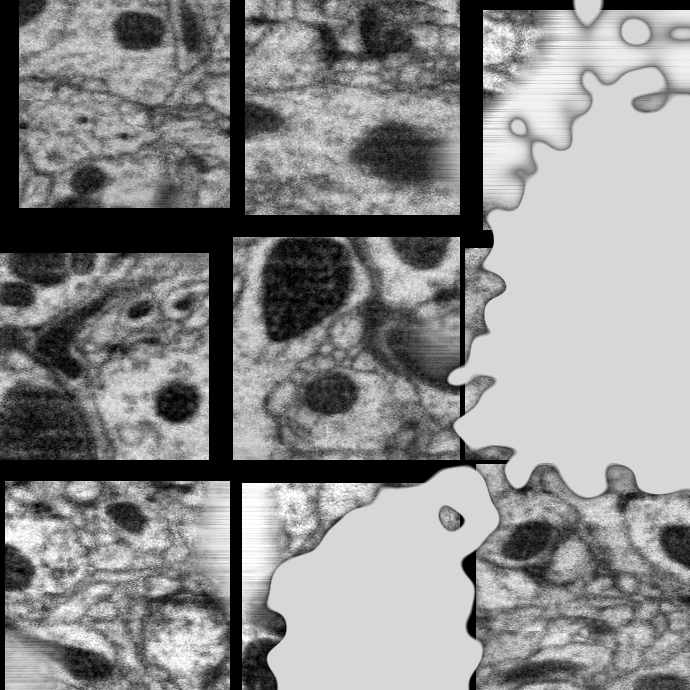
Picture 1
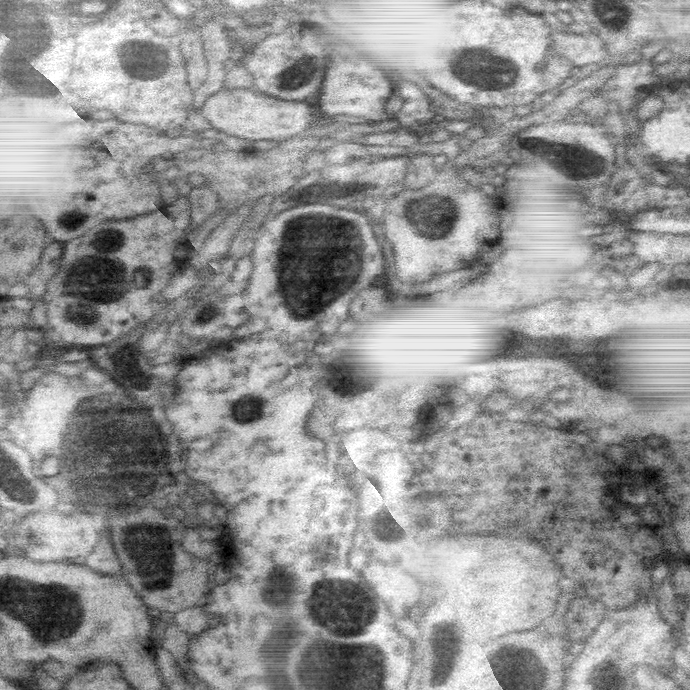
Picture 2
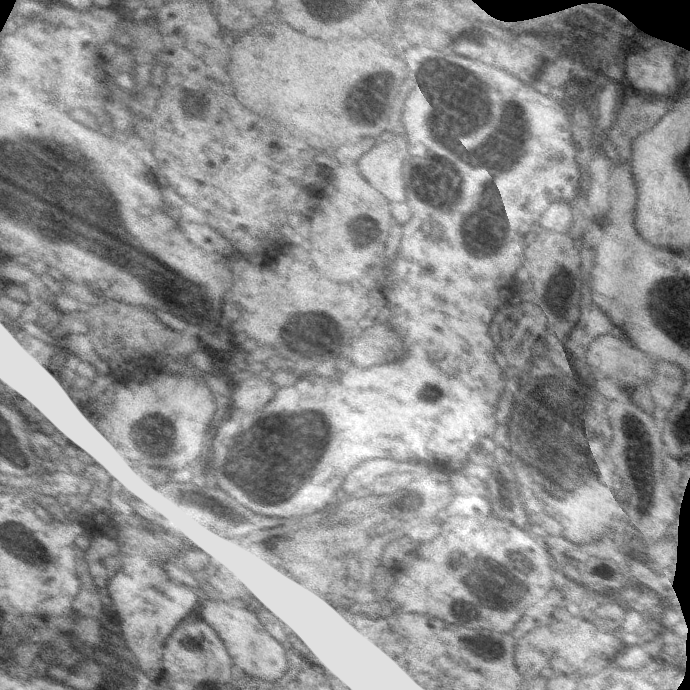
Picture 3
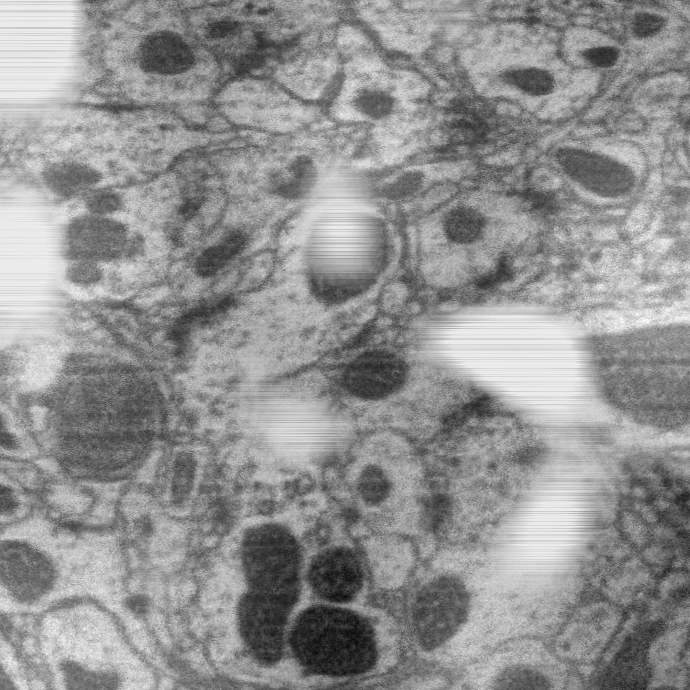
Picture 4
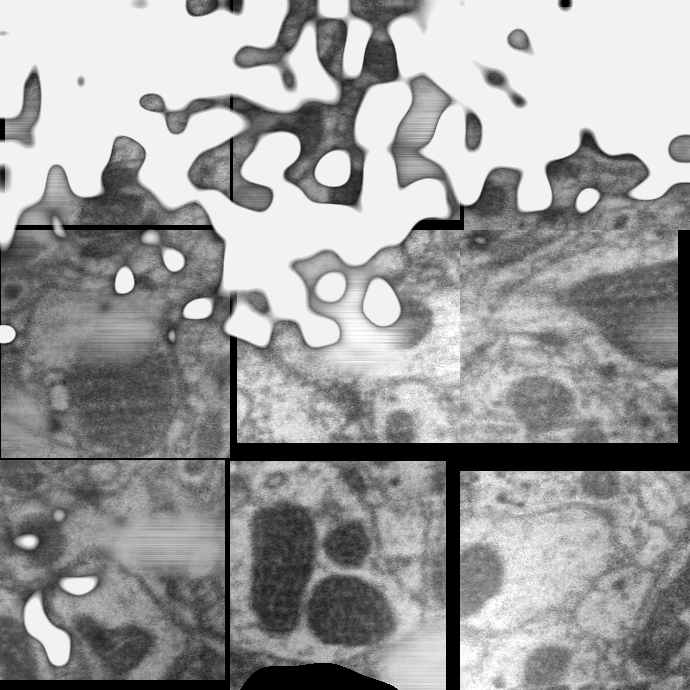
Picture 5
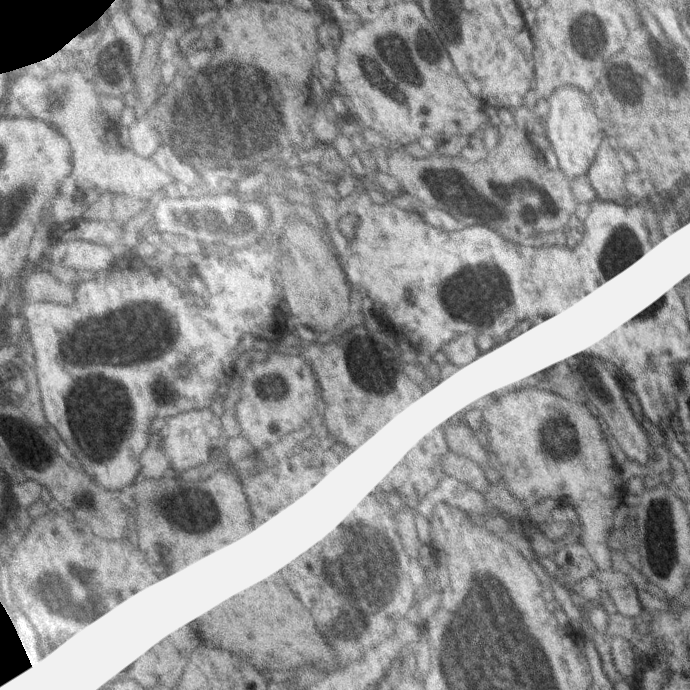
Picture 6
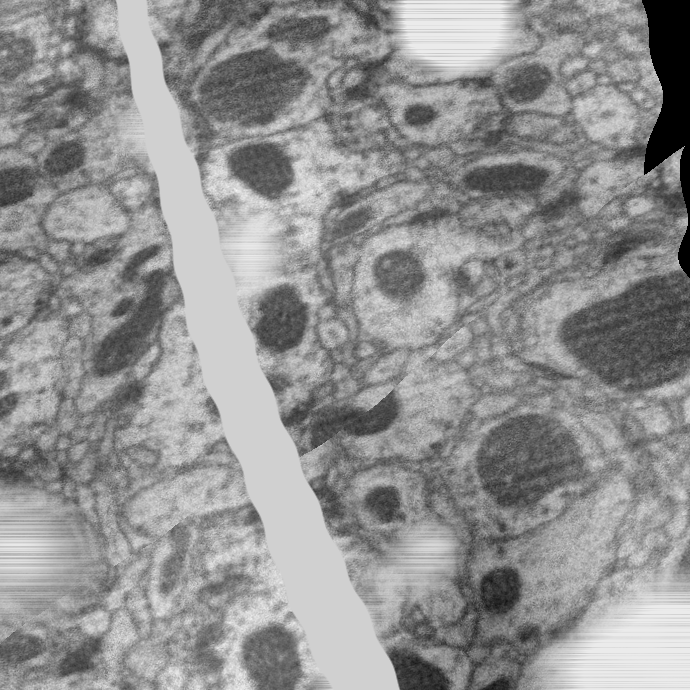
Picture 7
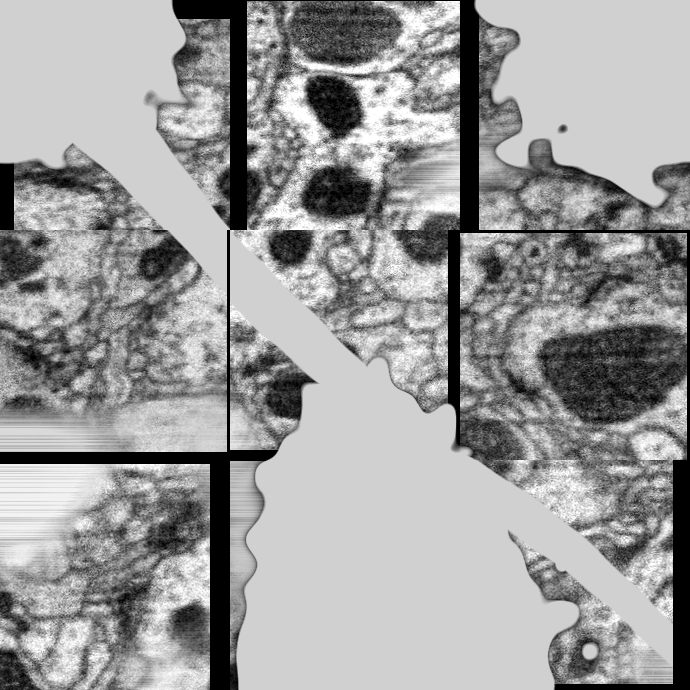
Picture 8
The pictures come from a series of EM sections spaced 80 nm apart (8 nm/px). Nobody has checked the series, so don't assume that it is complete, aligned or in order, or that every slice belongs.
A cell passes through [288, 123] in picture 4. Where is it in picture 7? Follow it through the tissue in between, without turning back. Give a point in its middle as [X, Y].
[87, 214]

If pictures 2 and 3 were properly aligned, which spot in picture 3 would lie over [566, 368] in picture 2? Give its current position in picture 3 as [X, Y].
[127, 229]

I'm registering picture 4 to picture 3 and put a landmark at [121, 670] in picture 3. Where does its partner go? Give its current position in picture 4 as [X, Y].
[372, 14]

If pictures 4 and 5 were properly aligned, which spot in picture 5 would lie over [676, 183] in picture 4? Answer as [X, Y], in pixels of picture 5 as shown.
[688, 143]

